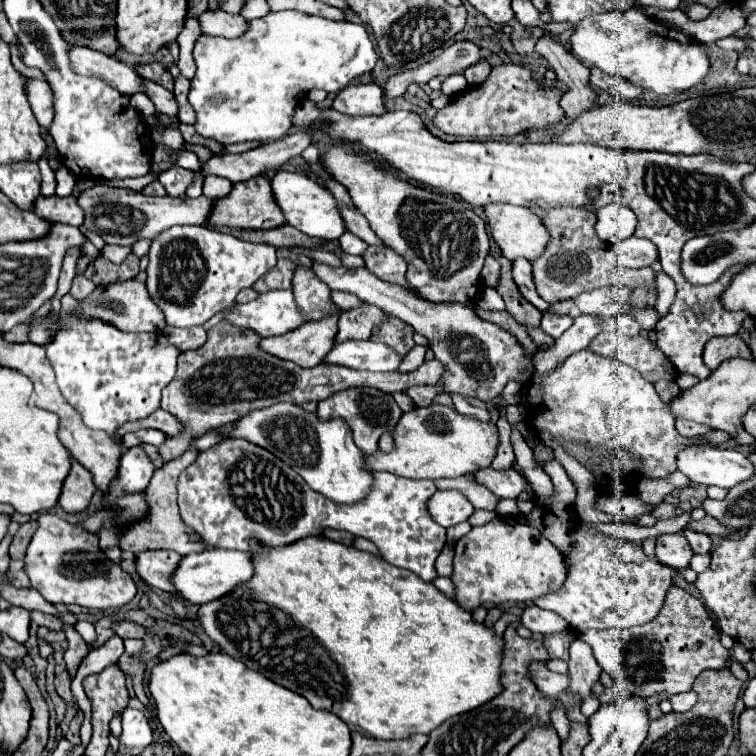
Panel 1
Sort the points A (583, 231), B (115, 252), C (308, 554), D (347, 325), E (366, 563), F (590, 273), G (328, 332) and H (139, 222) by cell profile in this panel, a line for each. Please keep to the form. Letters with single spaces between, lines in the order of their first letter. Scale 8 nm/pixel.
A F
B
C E
D
G
H

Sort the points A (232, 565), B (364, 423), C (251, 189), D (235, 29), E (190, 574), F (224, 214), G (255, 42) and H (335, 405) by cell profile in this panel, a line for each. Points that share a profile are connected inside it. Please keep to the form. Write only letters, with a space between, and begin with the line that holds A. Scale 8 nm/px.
A E
B H
C F
D
G

